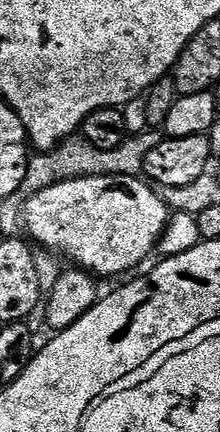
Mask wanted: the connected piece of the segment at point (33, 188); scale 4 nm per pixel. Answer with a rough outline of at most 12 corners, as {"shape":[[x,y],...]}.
{"shape":[[162,131],[99,150],[74,135],[30,155],[20,195],[80,176],[137,176]]}

